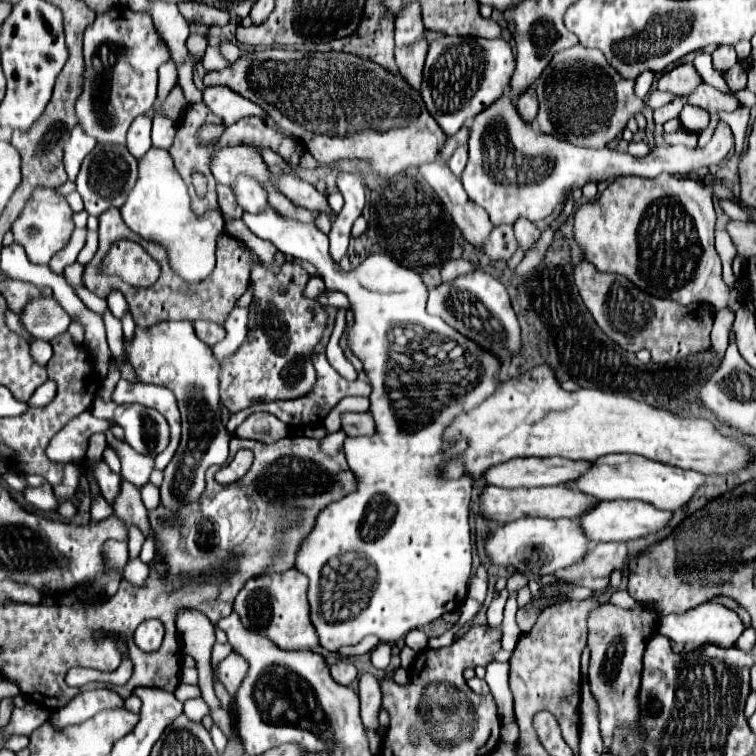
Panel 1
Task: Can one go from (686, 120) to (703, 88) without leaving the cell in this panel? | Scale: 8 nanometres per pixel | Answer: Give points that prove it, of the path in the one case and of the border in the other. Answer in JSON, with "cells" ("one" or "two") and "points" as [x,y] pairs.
{"cells":"two","points":[[684,104],[705,108],[709,112],[709,126],[706,129],[703,129],[703,131],[701,131],[701,133],[698,134]]}

